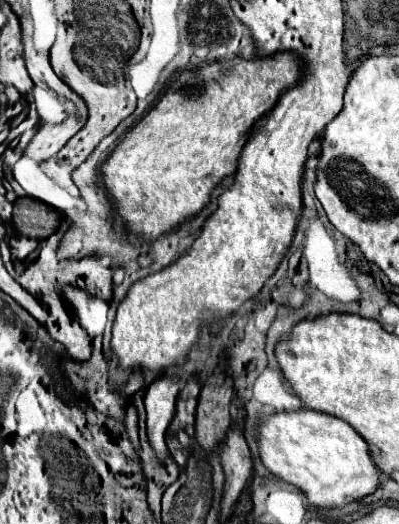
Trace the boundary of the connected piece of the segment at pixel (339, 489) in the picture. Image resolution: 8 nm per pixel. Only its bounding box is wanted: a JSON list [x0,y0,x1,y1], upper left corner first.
[257,409,379,507]

